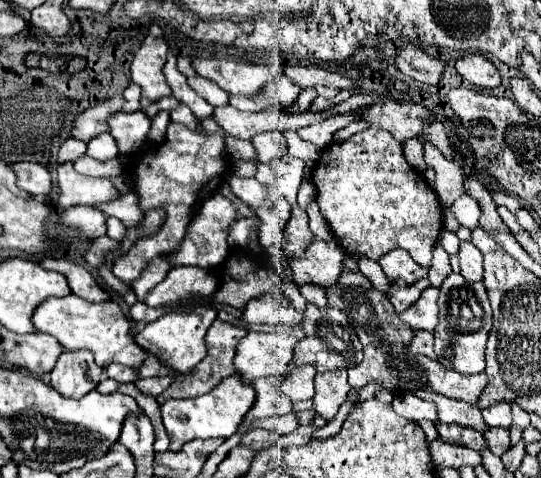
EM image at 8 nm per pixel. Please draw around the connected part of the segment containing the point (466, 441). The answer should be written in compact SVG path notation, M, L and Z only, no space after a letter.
M436 421L436 429L438 429L438 435L452 443L452 445L464 445L464 447L470 447L474 451L484 451L488 449L488 443L484 439L484 433L482 431L476 431L472 427L462 427L462 425L446 425L446 423L440 423Z

